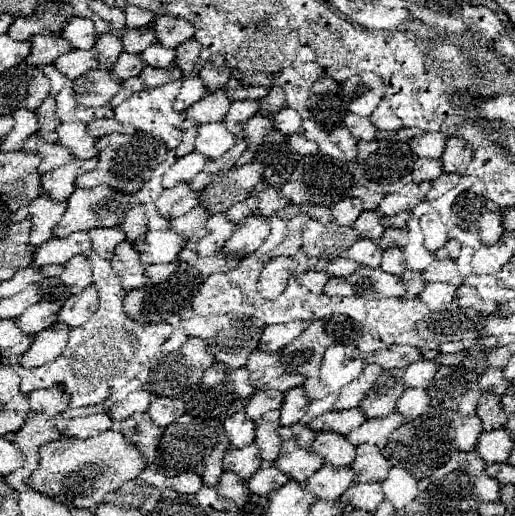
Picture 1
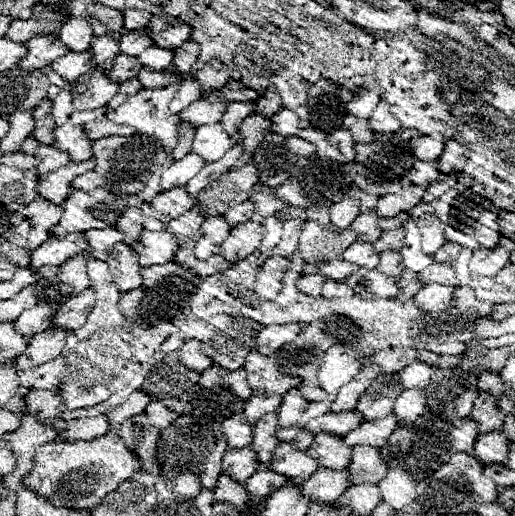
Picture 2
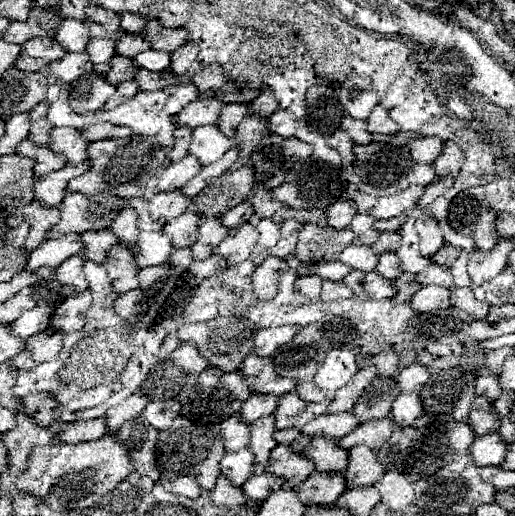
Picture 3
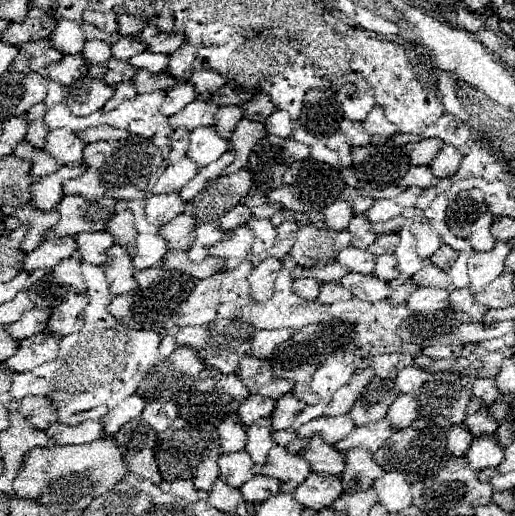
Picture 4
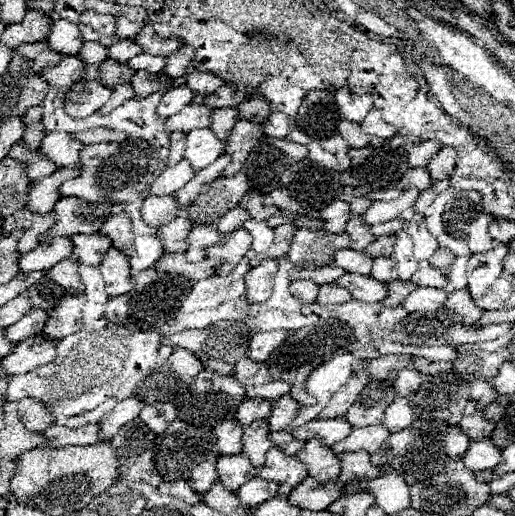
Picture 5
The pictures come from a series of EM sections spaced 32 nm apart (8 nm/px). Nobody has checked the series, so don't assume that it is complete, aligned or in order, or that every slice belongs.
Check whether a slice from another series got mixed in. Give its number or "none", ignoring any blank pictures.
none

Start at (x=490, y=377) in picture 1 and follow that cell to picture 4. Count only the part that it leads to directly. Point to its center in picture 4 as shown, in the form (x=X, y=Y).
(x=484, y=391)

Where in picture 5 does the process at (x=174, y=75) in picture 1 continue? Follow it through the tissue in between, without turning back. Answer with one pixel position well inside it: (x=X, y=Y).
(x=143, y=83)

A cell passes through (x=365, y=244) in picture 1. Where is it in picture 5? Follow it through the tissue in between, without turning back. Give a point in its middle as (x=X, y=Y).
(x=354, y=262)

